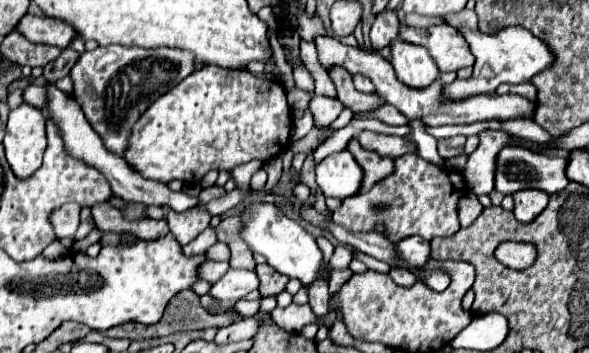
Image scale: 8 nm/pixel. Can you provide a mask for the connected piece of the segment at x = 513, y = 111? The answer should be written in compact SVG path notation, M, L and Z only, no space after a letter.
M319 35L315 39L317 51L319 51L319 61L325 69L329 69L331 65L341 65L343 69L347 69L351 75L361 73L365 77L369 77L377 89L377 95L383 97L387 103L395 105L407 119L423 119L427 125L437 127L437 125L469 125L475 121L491 121L491 119L499 119L499 121L507 121L507 119L531 119L537 103L529 101L521 95L485 95L485 97L467 97L463 101L455 101L455 103L443 103L439 97L439 91L443 87L441 79L437 79L433 85L429 85L429 89L409 89L409 85L401 83L395 77L395 71L391 67L391 63L387 59L383 59L379 53L373 51L365 51L361 47L349 47L343 45L337 37L327 37L327 35Z

